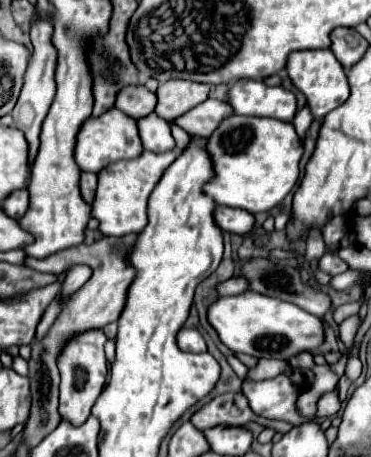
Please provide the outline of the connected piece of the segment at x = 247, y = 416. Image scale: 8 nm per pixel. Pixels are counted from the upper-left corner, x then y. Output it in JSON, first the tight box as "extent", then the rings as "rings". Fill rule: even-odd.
{"extent":[191,392,291,433],"rings":[[[241,392],[223,393],[211,399],[199,411],[193,413],[191,423],[199,431],[205,431],[215,425],[247,425],[247,423],[259,423],[277,433],[285,433],[291,429],[291,425],[285,421],[265,421],[263,417],[257,417]]]}

